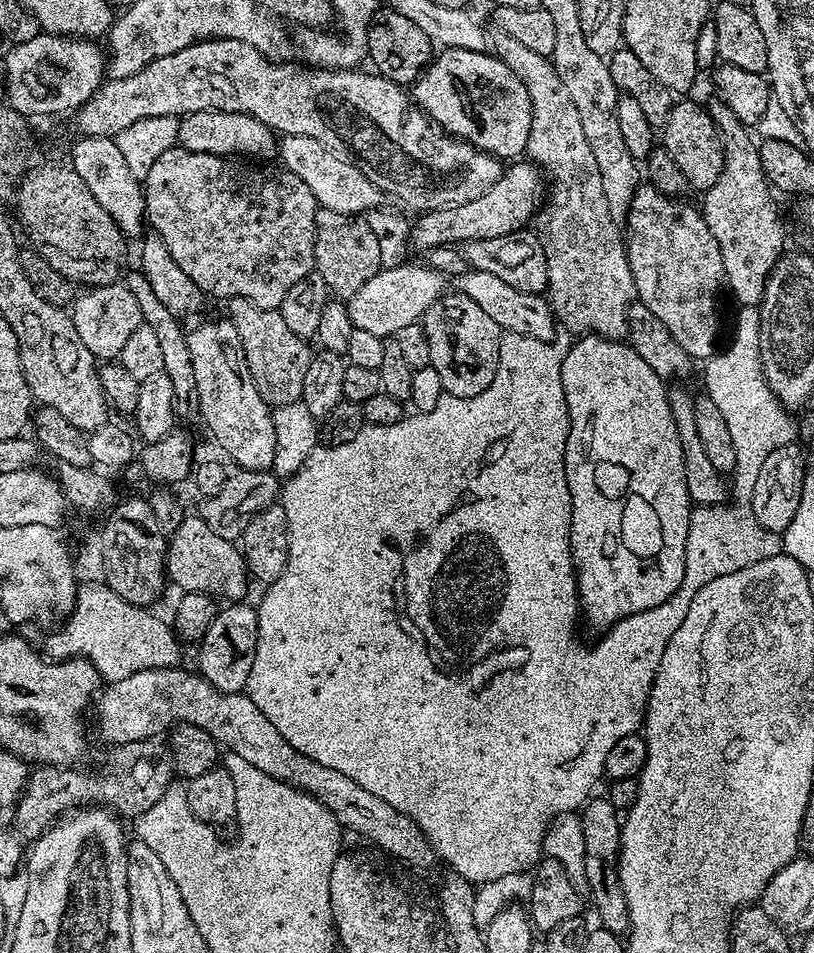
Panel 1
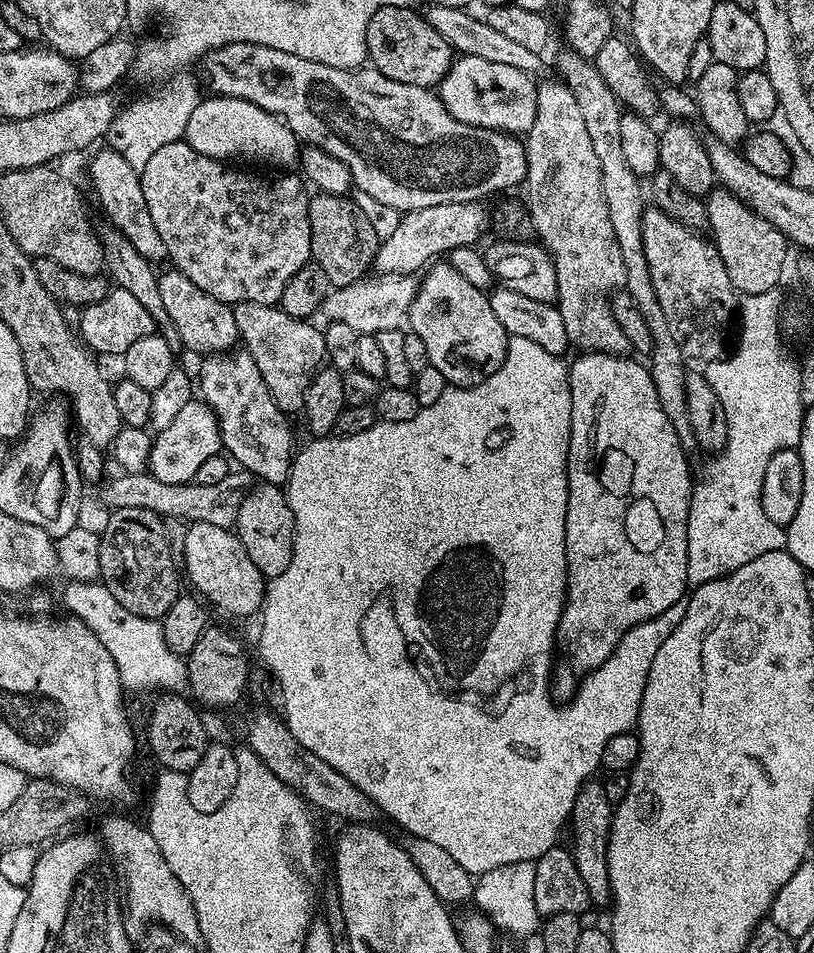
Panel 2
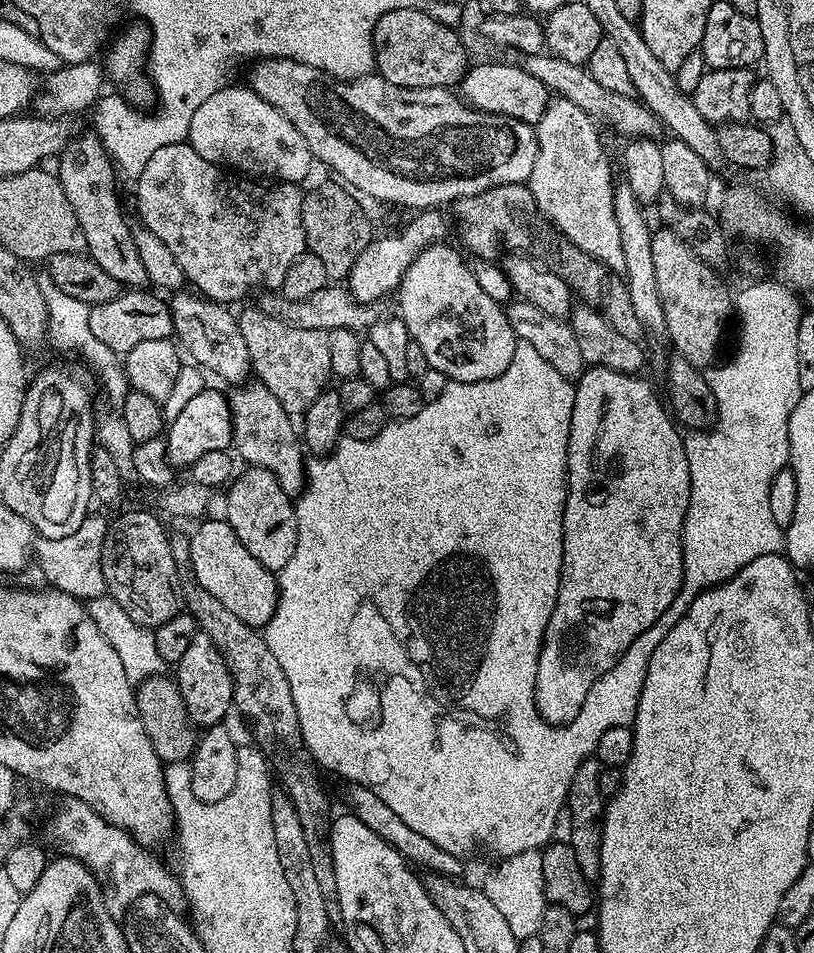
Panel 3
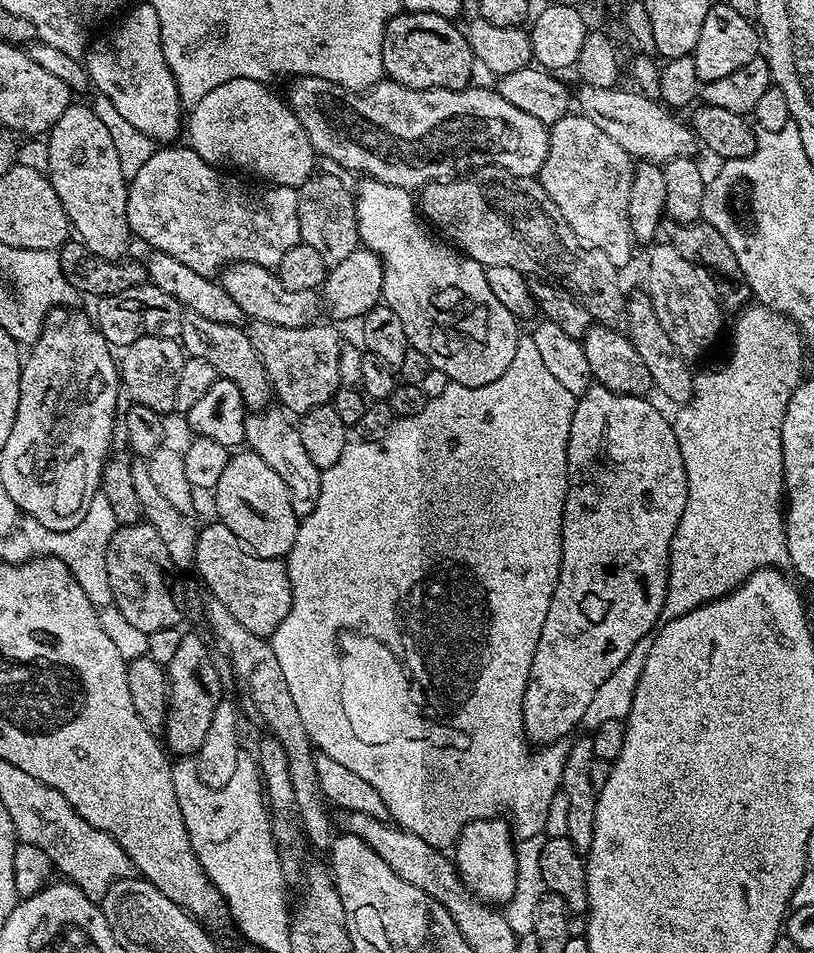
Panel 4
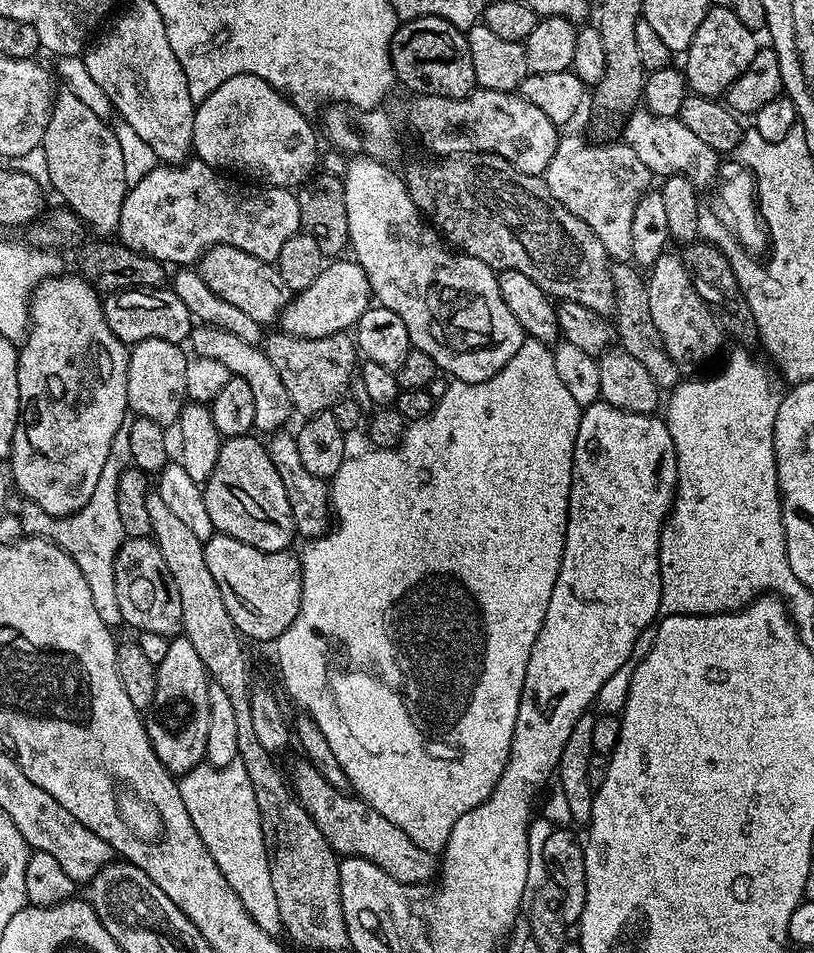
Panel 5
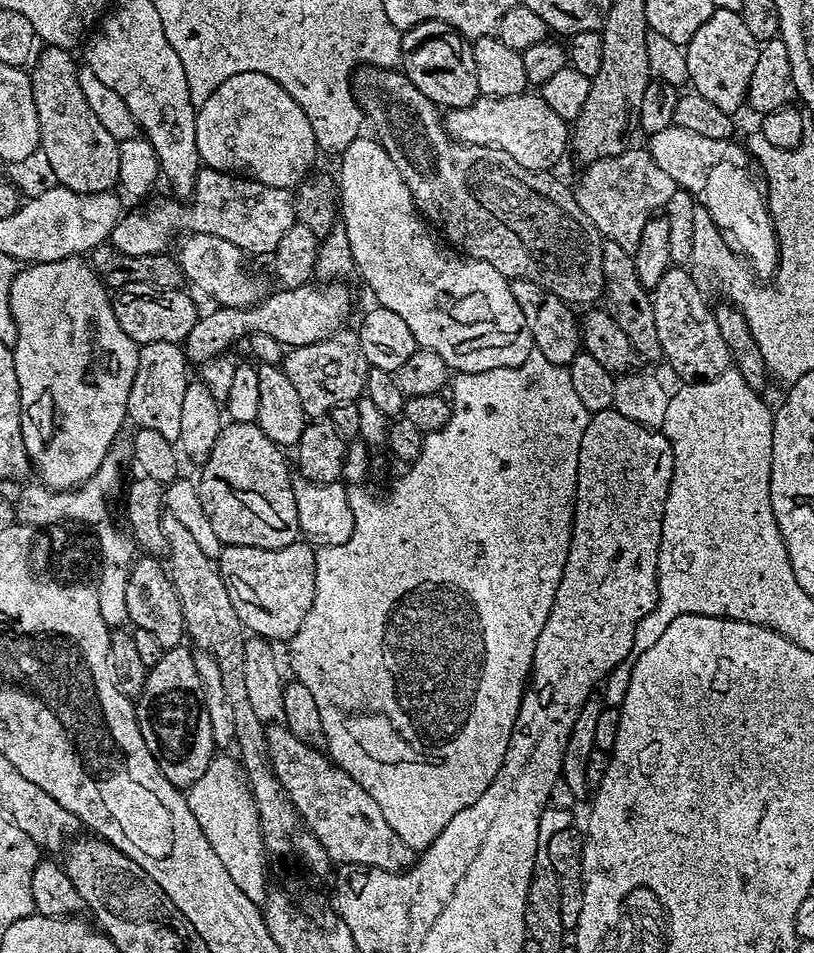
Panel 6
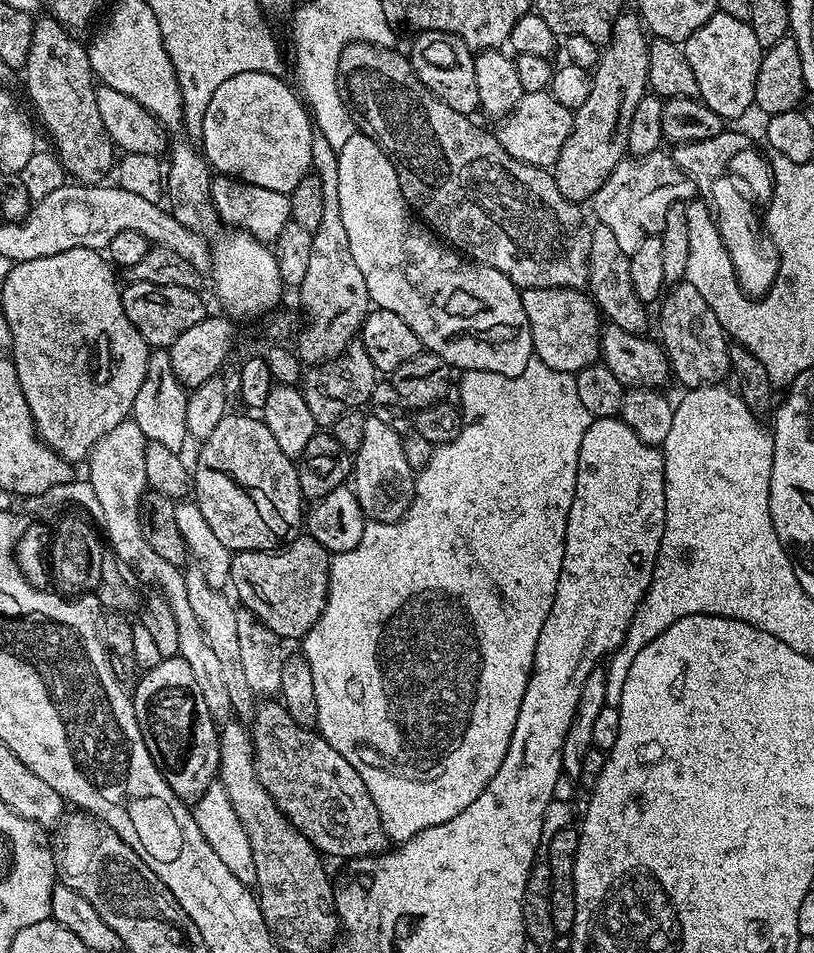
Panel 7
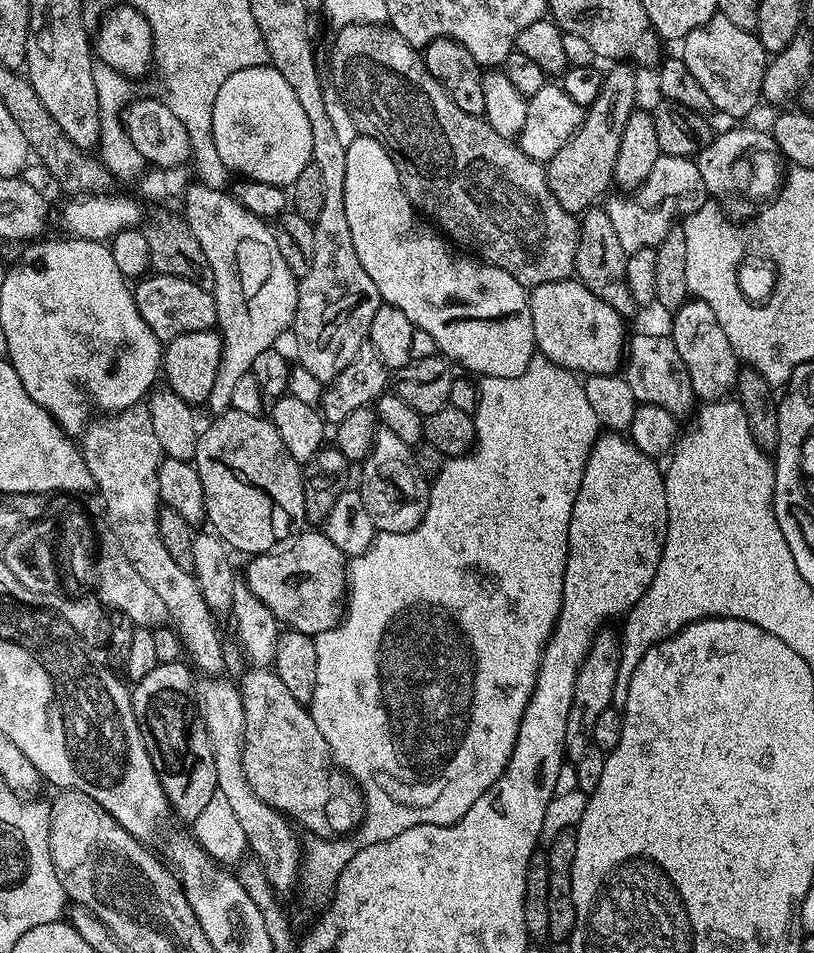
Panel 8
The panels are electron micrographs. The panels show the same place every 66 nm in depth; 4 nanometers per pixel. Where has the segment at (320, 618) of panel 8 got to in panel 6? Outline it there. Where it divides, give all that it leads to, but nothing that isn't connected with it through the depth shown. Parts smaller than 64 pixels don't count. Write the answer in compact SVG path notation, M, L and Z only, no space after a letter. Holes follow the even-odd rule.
M297 542L281 548L255 548L229 544L218 557L220 577L230 594L234 614L251 635L273 642L291 641L314 602L316 554L313 545Z

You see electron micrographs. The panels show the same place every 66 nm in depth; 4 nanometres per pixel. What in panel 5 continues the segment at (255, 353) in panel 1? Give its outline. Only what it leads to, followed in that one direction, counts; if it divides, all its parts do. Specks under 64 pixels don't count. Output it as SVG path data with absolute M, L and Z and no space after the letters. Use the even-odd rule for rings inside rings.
M279 330L273 332L267 337L266 351L270 362L274 362L274 370L278 370L278 378L282 378L282 386L290 394L293 409L299 415L301 412L301 417L327 412L345 399L358 368L358 349L348 332L326 338L298 338Z

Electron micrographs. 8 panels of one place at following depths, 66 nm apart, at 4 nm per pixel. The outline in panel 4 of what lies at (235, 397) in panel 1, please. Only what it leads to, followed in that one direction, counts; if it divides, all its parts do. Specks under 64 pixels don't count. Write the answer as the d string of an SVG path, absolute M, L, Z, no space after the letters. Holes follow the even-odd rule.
M276 406L269 407L262 412L252 412L246 422L244 444L251 451L256 452L258 458L262 458L262 462L266 462L266 466L270 466L270 470L274 470L274 474L278 474L278 478L282 478L282 482L286 482L286 490L290 494L290 506L297 518L303 518L312 513L318 502L322 470L318 466L314 466L314 462L310 462L310 454L306 454L305 448L302 446L299 427L293 421L291 424L287 418L289 419Z

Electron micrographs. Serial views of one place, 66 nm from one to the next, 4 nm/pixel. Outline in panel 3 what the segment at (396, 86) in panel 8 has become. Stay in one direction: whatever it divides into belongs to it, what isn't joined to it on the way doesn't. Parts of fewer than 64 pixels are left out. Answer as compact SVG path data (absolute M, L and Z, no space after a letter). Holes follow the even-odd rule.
M527 183L499 184L476 196L466 196L455 201L456 224L460 227L460 240L482 260L496 260L501 254L534 254L554 274L571 286L573 293L584 298L583 303L600 311L602 318L618 330L618 334L631 340L645 335L638 314L634 314L634 302L630 302L630 290L625 277L608 268L601 260L578 250L565 236L560 235L538 210L534 194Z

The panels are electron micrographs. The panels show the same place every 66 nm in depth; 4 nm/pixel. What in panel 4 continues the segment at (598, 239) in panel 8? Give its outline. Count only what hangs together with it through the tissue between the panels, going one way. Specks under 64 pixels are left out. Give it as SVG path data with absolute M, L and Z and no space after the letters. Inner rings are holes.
M629 291L627 293L628 305L626 314L628 315L628 327L626 335L628 341L638 350L642 357L642 362L646 362L646 370L650 370L652 387L658 393L661 392L668 400L673 400L676 406L683 406L692 399L692 389L694 387L693 365L685 360L684 355L670 342L670 334L662 330L658 322L658 314L654 314L652 299L649 298L647 291Z

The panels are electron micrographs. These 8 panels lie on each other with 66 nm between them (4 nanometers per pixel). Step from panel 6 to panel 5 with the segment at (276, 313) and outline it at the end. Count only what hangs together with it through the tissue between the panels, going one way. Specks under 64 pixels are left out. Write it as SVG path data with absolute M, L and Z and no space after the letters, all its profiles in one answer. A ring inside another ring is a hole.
M336 258L325 263L322 274L310 282L306 290L295 293L286 307L280 311L279 331L298 338L326 338L330 334L355 329L358 318L366 314L373 303L372 287L366 278L366 270L355 259Z

